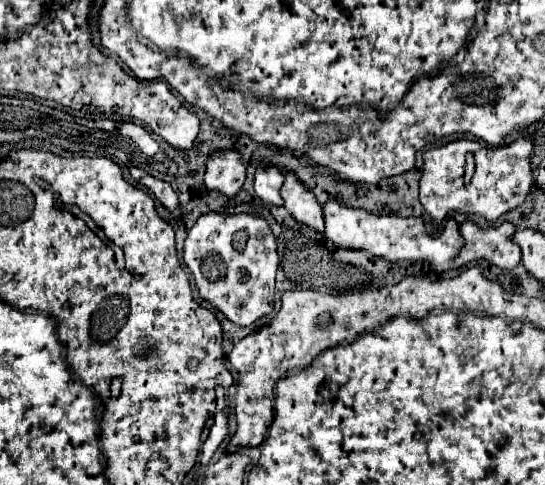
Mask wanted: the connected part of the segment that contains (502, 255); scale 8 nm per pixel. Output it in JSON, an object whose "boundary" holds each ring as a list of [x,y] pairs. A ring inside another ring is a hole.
{"boundary":[[[472,222],[460,224],[460,234],[464,238],[464,246],[454,256],[454,268],[460,268],[470,262],[486,260],[488,264],[500,266],[502,270],[512,270],[520,264],[520,248],[510,240],[516,228],[510,222],[502,222],[500,226],[482,230]]]}

